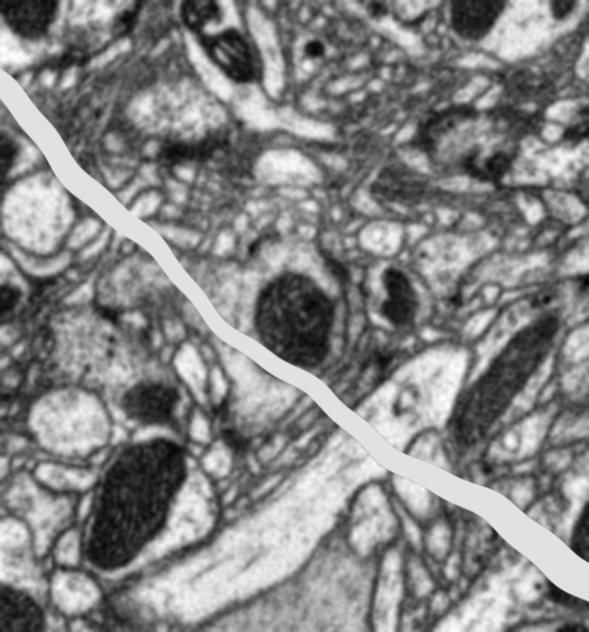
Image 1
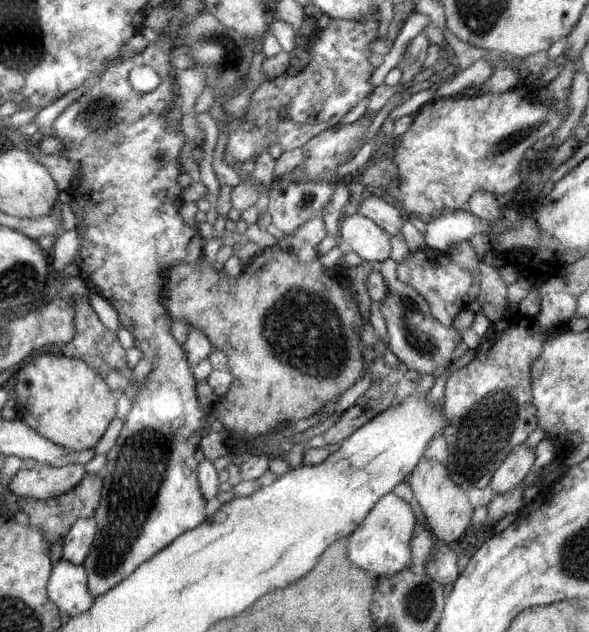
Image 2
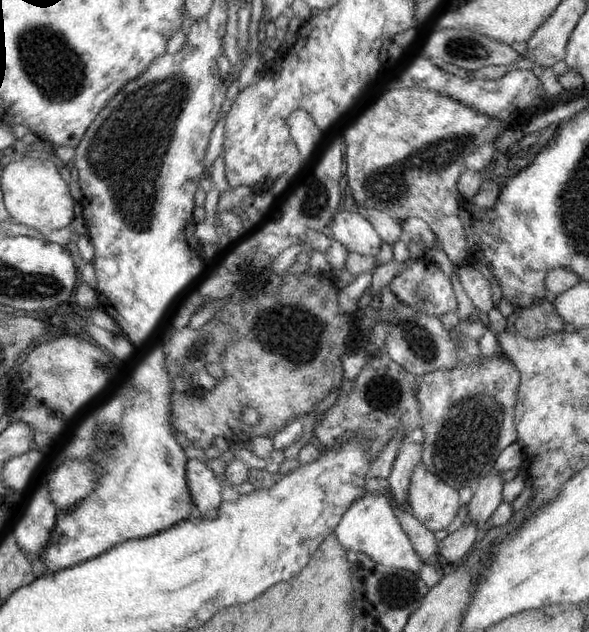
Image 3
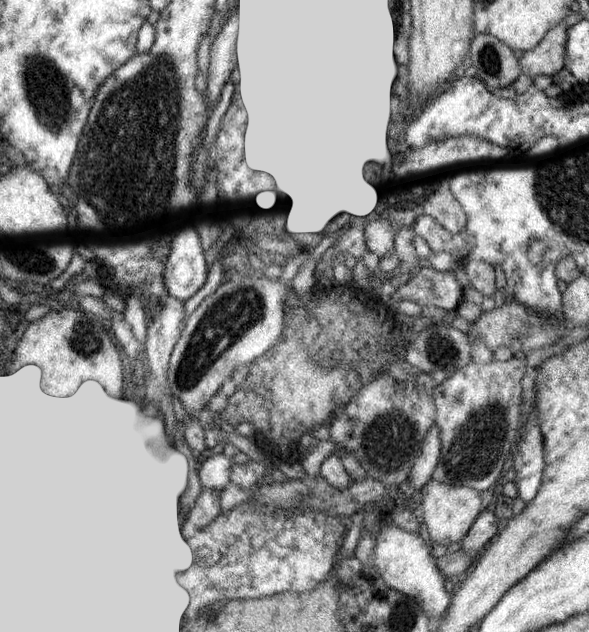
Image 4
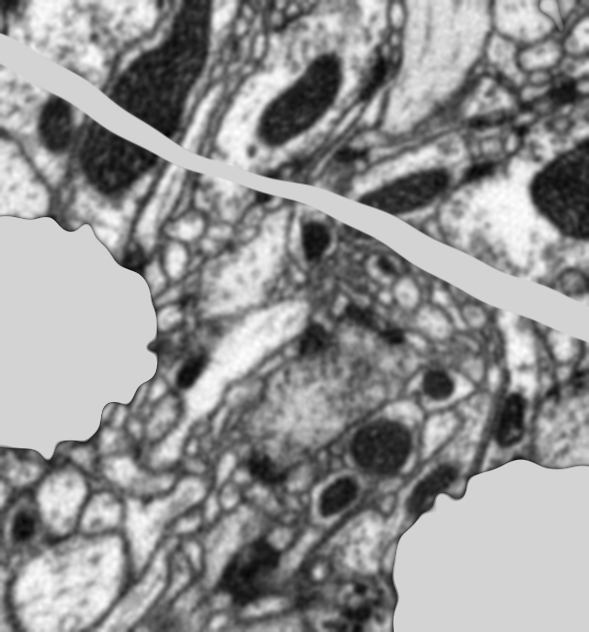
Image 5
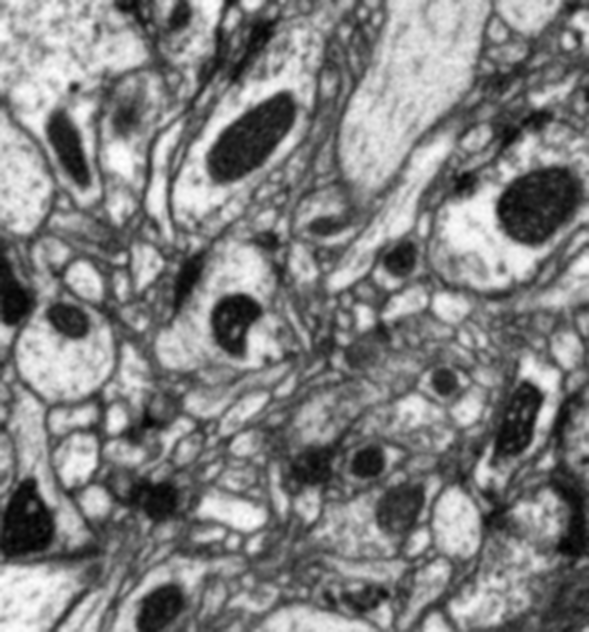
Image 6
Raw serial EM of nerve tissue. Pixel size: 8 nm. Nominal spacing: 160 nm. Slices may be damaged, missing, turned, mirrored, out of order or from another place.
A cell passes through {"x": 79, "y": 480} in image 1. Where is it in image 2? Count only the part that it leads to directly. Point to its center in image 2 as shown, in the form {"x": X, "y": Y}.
{"x": 43, "y": 482}

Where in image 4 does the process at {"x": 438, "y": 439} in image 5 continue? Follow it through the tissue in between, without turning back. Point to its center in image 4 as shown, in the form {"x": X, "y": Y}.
{"x": 430, "y": 457}

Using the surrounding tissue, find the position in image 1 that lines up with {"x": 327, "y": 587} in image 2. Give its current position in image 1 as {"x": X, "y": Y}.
{"x": 323, "y": 586}

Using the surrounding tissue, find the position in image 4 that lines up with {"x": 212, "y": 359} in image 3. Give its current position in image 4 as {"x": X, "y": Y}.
{"x": 235, "y": 344}

